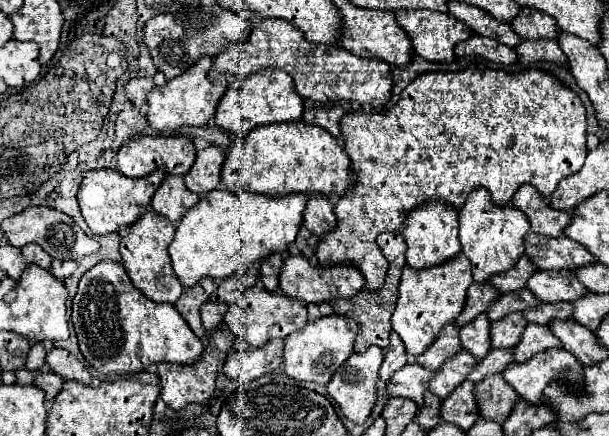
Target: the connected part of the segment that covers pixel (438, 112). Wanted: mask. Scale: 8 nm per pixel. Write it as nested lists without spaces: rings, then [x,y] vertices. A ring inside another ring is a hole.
[[[470,64],[462,70],[456,72],[424,72],[418,74],[402,92],[402,98],[398,100],[398,104],[388,110],[388,112],[372,112],[372,110],[364,110],[360,108],[358,112],[348,112],[342,122],[342,136],[344,136],[344,150],[348,152],[350,160],[352,160],[352,170],[354,170],[354,184],[346,190],[346,194],[338,200],[334,214],[336,214],[336,226],[334,230],[330,230],[320,242],[318,242],[318,262],[320,264],[338,264],[338,262],[352,262],[360,268],[362,276],[366,278],[366,288],[368,290],[380,290],[386,278],[386,270],[388,270],[388,262],[380,250],[380,246],[376,244],[376,236],[382,232],[394,232],[402,228],[402,222],[406,218],[406,212],[412,210],[416,204],[426,202],[426,200],[446,200],[452,202],[456,208],[460,208],[466,200],[466,196],[478,188],[484,186],[488,188],[492,200],[496,204],[508,204],[510,198],[514,196],[514,192],[522,186],[522,184],[532,184],[542,196],[550,196],[558,182],[574,172],[578,172],[584,164],[586,158],[586,108],[582,106],[578,94],[574,90],[570,90],[560,78],[556,78],[550,72],[544,72],[540,68],[530,68],[526,72],[518,72],[518,74],[508,74],[504,70],[494,70],[494,68],[486,68],[486,66],[478,66],[478,64]]]

